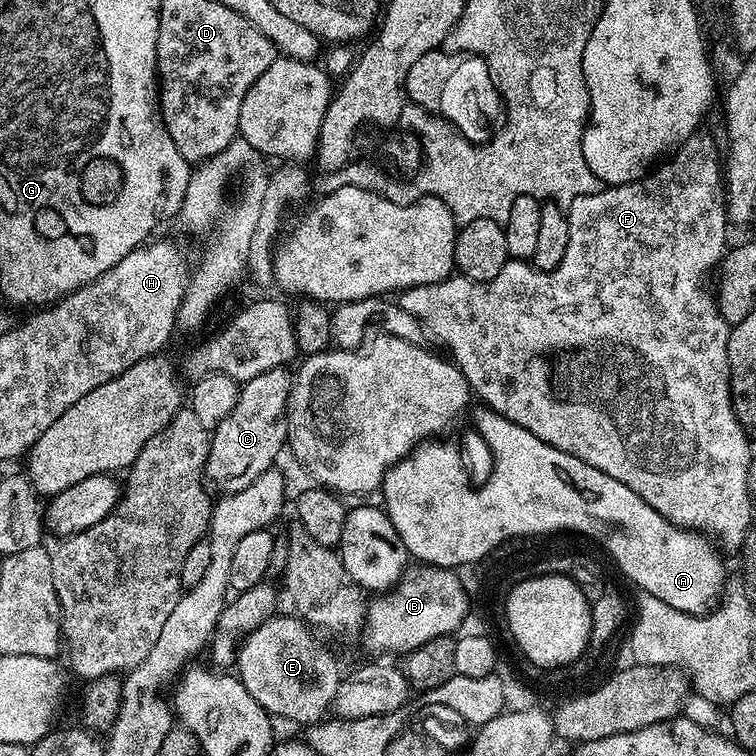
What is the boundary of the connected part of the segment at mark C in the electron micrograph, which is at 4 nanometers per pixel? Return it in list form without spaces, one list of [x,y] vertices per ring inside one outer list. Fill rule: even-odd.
[[[287,367],[266,370],[258,378],[243,381],[240,397],[228,418],[214,429],[208,445],[204,474],[209,485],[249,484],[258,474],[275,465],[275,455],[286,448],[288,439],[288,395],[293,373]]]

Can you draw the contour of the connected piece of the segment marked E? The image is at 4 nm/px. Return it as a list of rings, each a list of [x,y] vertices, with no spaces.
[[[274,615],[240,641],[234,665],[238,679],[246,686],[246,690],[250,690],[254,702],[258,702],[273,717],[285,716],[288,720],[297,720],[301,726],[317,724],[329,715],[332,699],[338,694],[342,679],[342,671],[340,672],[340,664],[336,661],[335,654],[326,645],[319,644],[312,635],[313,629],[299,616]]]

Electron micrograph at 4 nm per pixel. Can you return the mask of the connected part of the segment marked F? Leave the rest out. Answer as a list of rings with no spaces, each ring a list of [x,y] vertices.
[[[700,135],[689,136],[675,149],[674,155],[668,158],[673,160],[665,159],[659,167],[649,171],[643,180],[635,180],[632,184],[604,186],[594,194],[574,198],[566,208],[570,242],[566,242],[566,254],[562,254],[562,262],[558,262],[554,270],[543,272],[533,268],[527,261],[519,261],[513,265],[513,276],[510,272],[502,271],[498,278],[485,284],[456,274],[437,284],[403,289],[399,293],[398,303],[402,310],[414,314],[420,320],[425,333],[431,339],[433,336],[438,343],[444,344],[443,351],[468,380],[469,389],[475,395],[477,392],[492,411],[502,414],[518,426],[528,428],[534,438],[542,438],[542,442],[566,454],[574,454],[574,458],[582,458],[582,462],[594,466],[594,470],[602,470],[602,474],[618,478],[622,486],[630,486],[630,490],[634,490],[634,494],[638,494],[642,502],[654,506],[654,510],[658,510],[658,514],[662,514],[662,518],[670,523],[711,538],[721,549],[740,550],[744,547],[744,541],[749,539],[751,532],[748,531],[752,528],[754,496],[749,491],[748,475],[754,451],[748,445],[748,433],[738,422],[736,411],[732,409],[732,389],[728,387],[730,324],[717,297],[713,293],[711,296],[704,289],[703,276],[723,261],[724,253],[729,247],[730,225],[725,197],[722,195],[722,160],[712,152],[711,138]]]

